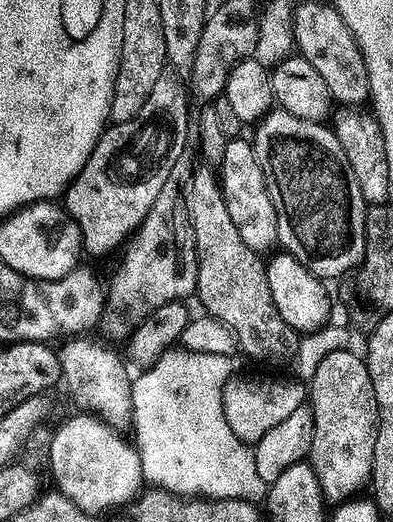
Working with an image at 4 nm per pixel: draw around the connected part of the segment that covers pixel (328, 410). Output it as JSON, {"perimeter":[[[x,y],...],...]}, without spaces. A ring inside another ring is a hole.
{"perimeter":[[[352,349],[331,352],[319,363],[312,379],[307,382],[307,402],[313,408],[315,432],[311,440],[309,457],[315,476],[325,491],[328,501],[340,504],[370,485],[373,477],[373,461],[375,460],[375,440],[377,439],[377,401],[375,388],[371,384],[371,372],[367,368],[364,357],[360,353],[352,354]]]}

